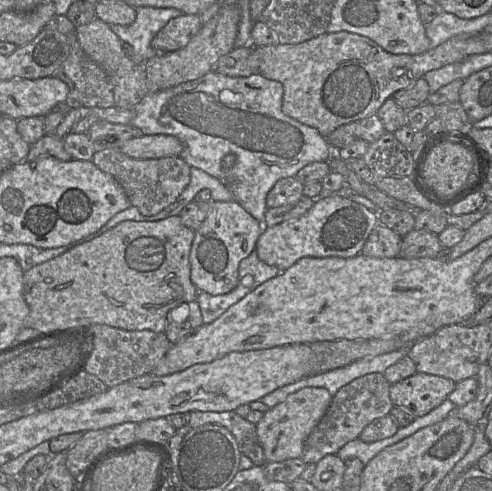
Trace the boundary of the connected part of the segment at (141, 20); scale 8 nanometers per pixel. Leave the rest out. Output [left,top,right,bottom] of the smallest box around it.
[110,7,183,64]

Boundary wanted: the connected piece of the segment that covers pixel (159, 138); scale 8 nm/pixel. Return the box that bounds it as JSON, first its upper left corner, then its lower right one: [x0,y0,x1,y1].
[119,134,183,159]

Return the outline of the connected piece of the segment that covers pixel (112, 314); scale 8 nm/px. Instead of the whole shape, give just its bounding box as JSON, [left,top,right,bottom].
[24,215,198,335]

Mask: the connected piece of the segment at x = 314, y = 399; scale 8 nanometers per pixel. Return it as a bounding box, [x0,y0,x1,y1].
[256,387,332,462]

